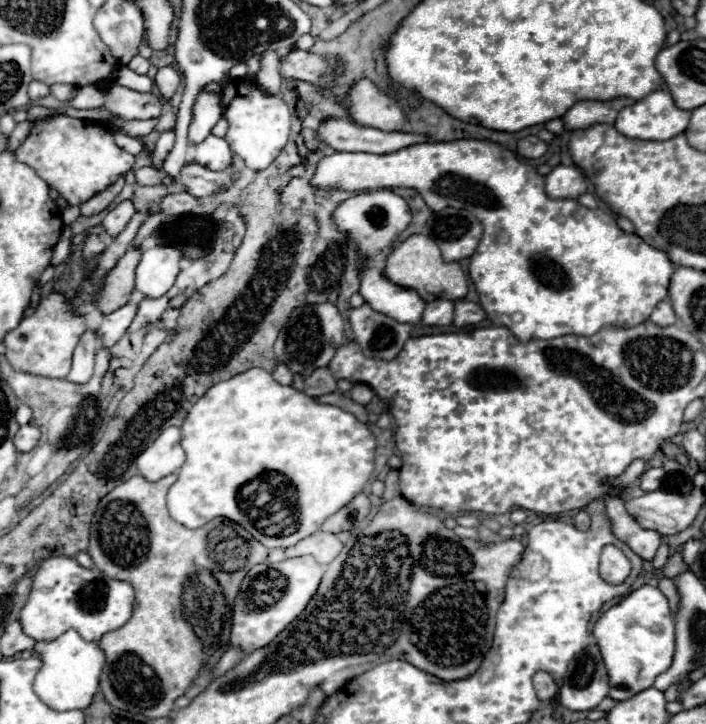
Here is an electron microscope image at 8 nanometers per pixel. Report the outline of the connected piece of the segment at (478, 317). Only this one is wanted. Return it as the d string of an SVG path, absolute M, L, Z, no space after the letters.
M457 300L455 304L455 326L463 328L463 326L471 326L471 324L479 324L485 318L485 312L479 304L469 302L469 300Z

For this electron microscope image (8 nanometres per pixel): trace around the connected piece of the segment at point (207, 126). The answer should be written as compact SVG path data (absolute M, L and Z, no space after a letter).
M207 88L199 90L199 96L193 104L193 118L189 126L191 144L203 142L211 134L211 128L221 118L223 108L219 108L219 96L221 92L209 92Z

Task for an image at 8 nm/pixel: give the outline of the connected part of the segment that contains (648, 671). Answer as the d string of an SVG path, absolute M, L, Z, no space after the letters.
M649 584L633 590L619 604L605 610L595 622L593 636L597 640L609 676L607 696L615 702L629 700L631 696L651 688L655 678L663 674L673 662L675 620L665 594Z

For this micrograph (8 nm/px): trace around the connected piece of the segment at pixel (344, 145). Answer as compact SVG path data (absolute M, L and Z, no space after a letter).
M335 118L321 120L317 136L333 150L371 152L371 154L389 154L397 152L399 148L427 140L427 136L411 132L383 132L377 128L359 126L351 120L335 120Z

